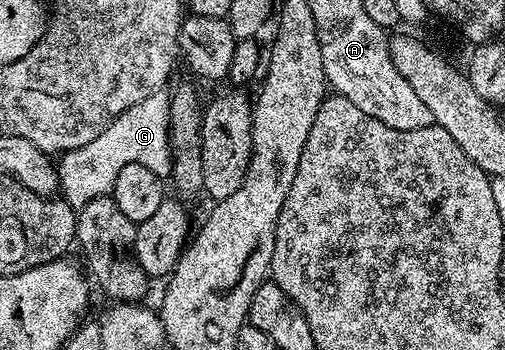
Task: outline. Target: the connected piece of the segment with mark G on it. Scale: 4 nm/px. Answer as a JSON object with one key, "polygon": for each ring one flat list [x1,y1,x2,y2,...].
{"polygon":[[161,90,120,113,120,117,96,137,96,141,88,141,88,145,80,149,61,152,56,163,61,198,69,207,77,209,96,197,110,195,120,169,133,163,144,165,144,169,152,169,157,175,169,176,171,158,170,95]]}

